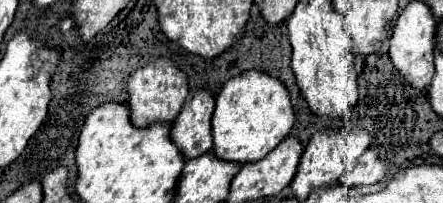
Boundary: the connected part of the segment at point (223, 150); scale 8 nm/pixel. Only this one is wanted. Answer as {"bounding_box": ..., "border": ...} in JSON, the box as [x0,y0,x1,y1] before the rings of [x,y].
{"bounding_box":[212,73,294,163],"border":[[[242,73],[240,77],[230,79],[216,97],[216,109],[212,115],[212,151],[216,159],[228,163],[254,163],[282,143],[290,133],[292,123],[294,111],[286,87],[266,73]]]}

